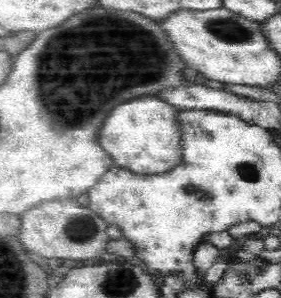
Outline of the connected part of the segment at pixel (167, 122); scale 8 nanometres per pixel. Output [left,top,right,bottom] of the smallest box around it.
[99,97,183,175]

